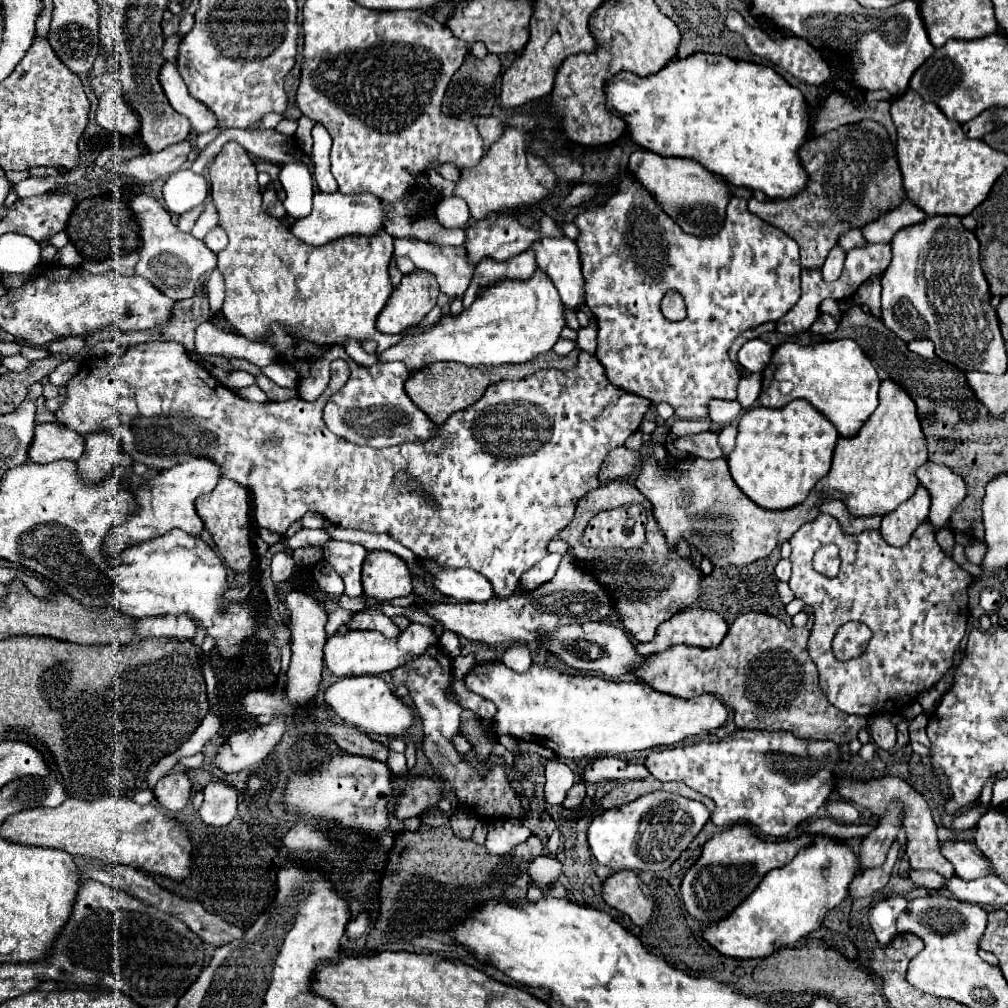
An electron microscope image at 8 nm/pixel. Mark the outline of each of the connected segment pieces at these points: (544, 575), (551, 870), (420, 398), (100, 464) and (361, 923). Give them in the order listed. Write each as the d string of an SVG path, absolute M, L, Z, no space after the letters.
M547 554L539 564L535 564L523 578L521 578L521 590L533 590L537 588L537 584L543 584L547 580L551 580L561 562L561 554Z
M537 856L533 858L533 862L529 862L527 872L531 884L537 886L541 892L545 892L563 874L563 862L557 860L555 856Z
M549 350L547 354L541 354L537 360L531 360L529 364L501 364L497 368L469 368L469 366L453 364L453 362L439 362L433 366L429 364L427 368L419 368L419 370L409 372L409 380L405 382L405 392L413 400L413 404L429 416L431 422L443 424L449 414L461 410L461 408L467 408L469 404L479 400L489 384L499 382L499 380L521 380L521 378L527 378L543 368L571 370L577 362L577 354L579 352L573 350L567 356L559 356L553 350Z
M89 432L85 434L85 452L77 464L85 480L99 482L111 468L125 464L125 460L127 454L111 432Z
M361 912L355 920L351 920L349 924L347 924L347 928L345 928L345 936L349 938L349 940L359 940L363 934L365 934L365 930L367 930L367 924L369 924L369 914L367 912Z

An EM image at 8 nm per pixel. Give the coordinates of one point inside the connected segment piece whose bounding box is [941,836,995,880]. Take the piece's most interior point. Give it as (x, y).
(969, 864)

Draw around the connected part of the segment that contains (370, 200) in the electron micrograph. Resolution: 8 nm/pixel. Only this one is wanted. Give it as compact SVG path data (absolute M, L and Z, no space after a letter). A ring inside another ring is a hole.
M337 190L333 194L315 192L311 214L297 220L291 230L303 242L321 246L325 242L331 242L335 238L345 238L345 236L375 236L377 232L385 230L385 222L387 222L387 216L385 216L383 204L373 194L367 194L367 192L341 194Z

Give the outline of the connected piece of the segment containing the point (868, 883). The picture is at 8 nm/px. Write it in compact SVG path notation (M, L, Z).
M895 842L887 854L887 860L881 868L869 868L865 872L861 872L859 876L853 878L851 886L849 886L849 894L847 898L849 900L855 900L857 896L871 896L873 892L881 890L887 882L889 882L889 874L893 870L893 864L897 860L897 854L899 854L899 844Z

